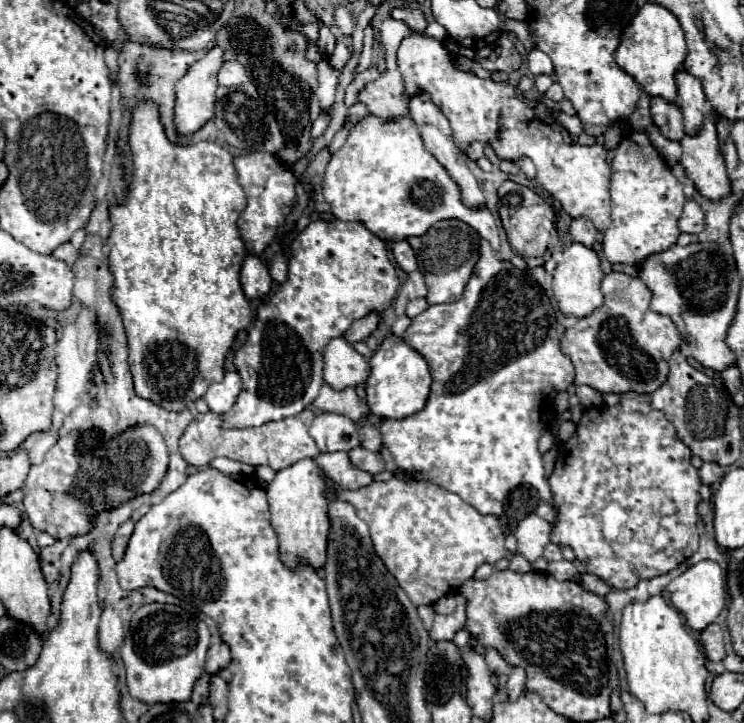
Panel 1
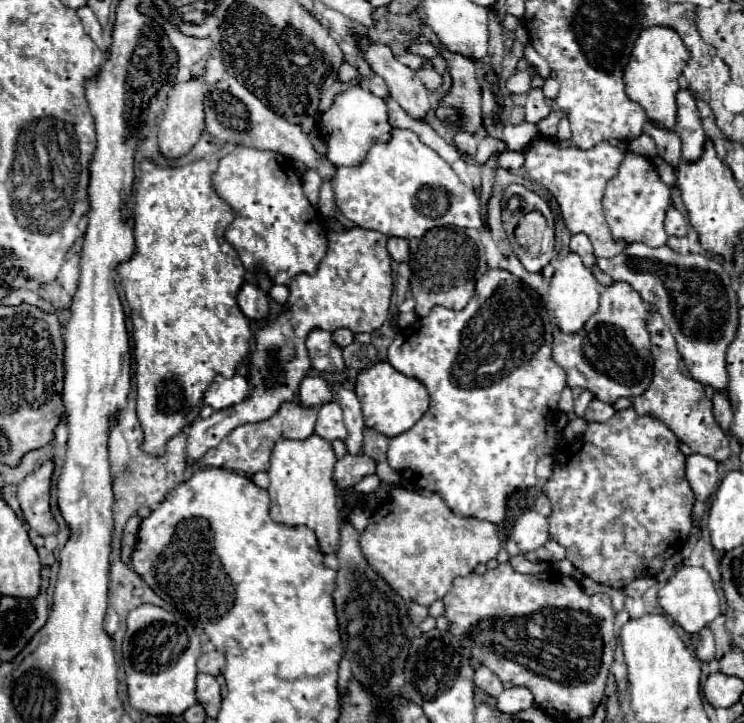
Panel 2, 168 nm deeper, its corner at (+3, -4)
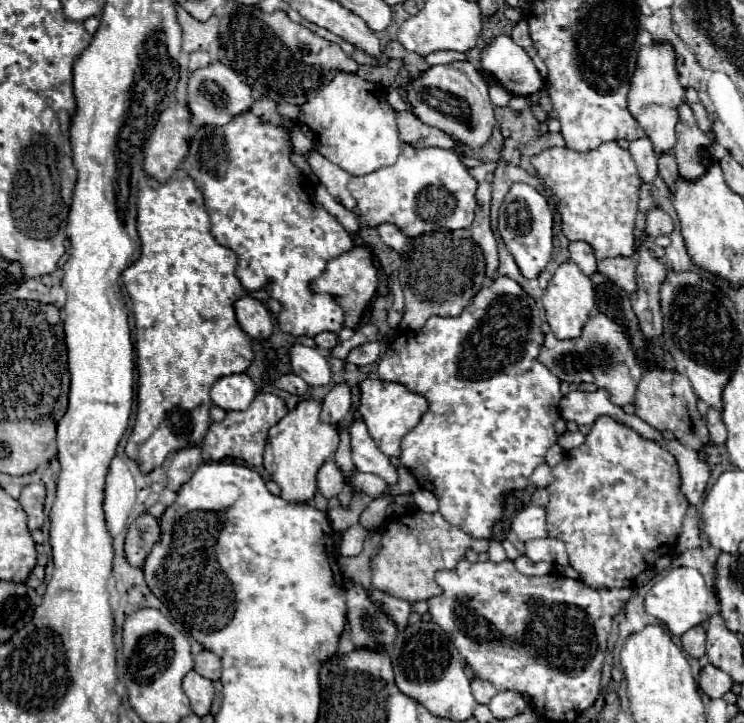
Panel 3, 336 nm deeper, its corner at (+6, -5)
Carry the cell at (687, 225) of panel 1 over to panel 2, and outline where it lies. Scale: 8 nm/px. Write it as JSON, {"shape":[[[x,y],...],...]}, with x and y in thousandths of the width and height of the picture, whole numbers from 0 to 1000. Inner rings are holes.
{"shape":[[[907,286],[897,289],[894,320],[897,320],[899,325],[907,325],[907,328],[921,328],[921,325],[923,325],[923,303],[921,303],[918,295],[913,295]]]}

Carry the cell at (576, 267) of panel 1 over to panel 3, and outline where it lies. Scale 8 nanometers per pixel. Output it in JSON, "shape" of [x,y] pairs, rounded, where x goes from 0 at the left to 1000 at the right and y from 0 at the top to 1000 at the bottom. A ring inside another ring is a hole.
{"shape":[[[763,360],[753,365],[742,379],[742,387],[737,390],[737,398],[731,401],[731,409],[728,409],[728,420],[734,429],[734,445],[739,448],[747,467],[753,470],[777,467],[785,445],[798,432],[798,393],[788,379],[777,373],[777,368],[769,360]]]}

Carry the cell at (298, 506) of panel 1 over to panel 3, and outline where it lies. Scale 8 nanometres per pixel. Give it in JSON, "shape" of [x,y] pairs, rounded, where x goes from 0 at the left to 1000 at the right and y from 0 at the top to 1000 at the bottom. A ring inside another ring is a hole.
{"shape":[[[409,553],[390,573],[384,573],[371,589],[366,589],[358,625],[355,647],[376,672],[376,689],[390,697],[414,697],[425,683],[425,658],[438,636],[454,622],[454,595],[430,584],[430,556]]]}

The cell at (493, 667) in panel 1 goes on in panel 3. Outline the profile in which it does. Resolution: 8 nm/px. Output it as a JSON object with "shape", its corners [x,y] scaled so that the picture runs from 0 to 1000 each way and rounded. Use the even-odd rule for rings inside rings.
{"shape":[[[637,938],[634,941],[634,960],[645,974],[656,974],[661,968],[661,963],[667,963],[667,952],[648,938]]]}

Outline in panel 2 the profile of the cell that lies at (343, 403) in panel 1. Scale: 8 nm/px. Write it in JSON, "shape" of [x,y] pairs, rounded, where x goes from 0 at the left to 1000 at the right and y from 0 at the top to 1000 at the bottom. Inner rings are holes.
{"shape":[[[410,521],[405,527],[402,535],[402,555],[407,563],[418,563],[418,560],[434,560],[448,555],[445,538],[442,538],[445,527],[431,524],[431,521]]]}

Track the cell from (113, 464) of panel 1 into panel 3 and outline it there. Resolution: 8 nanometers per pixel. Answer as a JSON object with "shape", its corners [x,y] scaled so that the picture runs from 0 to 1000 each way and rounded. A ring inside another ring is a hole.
{"shape":[[[43,667],[30,678],[30,683],[24,689],[32,708],[38,711],[38,733],[56,730],[56,725],[62,719],[59,716],[59,686],[62,686],[59,669],[56,667]]]}

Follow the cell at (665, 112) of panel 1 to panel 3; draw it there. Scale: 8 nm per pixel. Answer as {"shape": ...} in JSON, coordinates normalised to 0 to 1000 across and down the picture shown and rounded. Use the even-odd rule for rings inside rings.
{"shape":[[[890,213],[884,219],[884,238],[887,243],[892,246],[895,257],[903,263],[906,260],[906,252],[911,246],[911,232],[909,232],[909,219],[903,213]]]}

